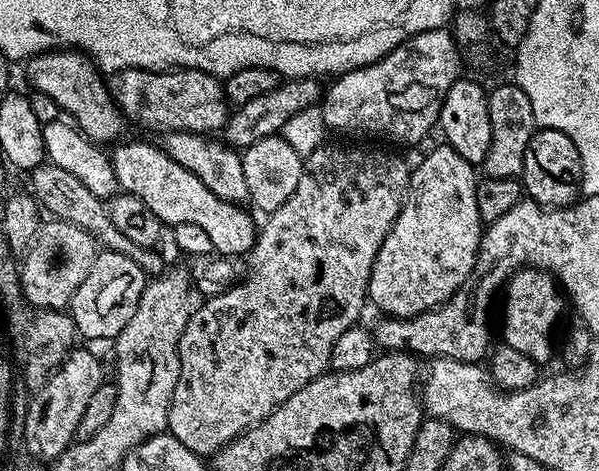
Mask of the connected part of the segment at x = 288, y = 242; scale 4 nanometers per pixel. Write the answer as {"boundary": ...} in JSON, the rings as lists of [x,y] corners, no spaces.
{"boundary":[[[323,144],[314,153],[304,158],[302,180],[298,180],[298,188],[294,188],[294,196],[290,196],[290,200],[286,200],[286,204],[282,204],[282,208],[271,211],[267,215],[268,223],[265,226],[263,223],[259,227],[256,243],[246,255],[248,282],[237,281],[221,294],[201,301],[201,306],[197,310],[195,307],[189,313],[184,335],[180,337],[180,379],[174,388],[174,396],[170,404],[167,433],[182,440],[182,444],[186,444],[186,448],[190,448],[196,454],[211,455],[219,450],[225,442],[239,438],[249,426],[267,418],[290,396],[294,396],[294,392],[298,392],[329,369],[334,340],[338,340],[338,336],[342,336],[342,332],[346,332],[360,322],[358,321],[360,313],[363,312],[364,306],[366,307],[372,265],[378,256],[378,248],[382,248],[382,240],[386,240],[394,220],[400,215],[400,209],[404,206],[404,200],[408,193],[409,177],[410,166],[407,166],[398,155],[387,154],[384,150],[363,150],[360,146]]]}

